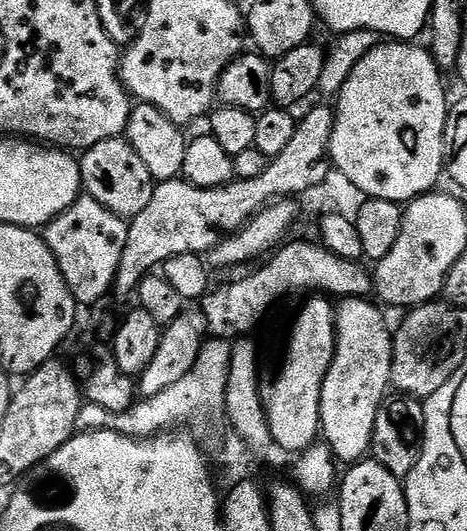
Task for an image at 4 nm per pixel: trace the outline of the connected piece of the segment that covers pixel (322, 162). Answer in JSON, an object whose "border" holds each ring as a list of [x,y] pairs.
{"border":[[[330,106],[315,107],[312,111],[305,112],[303,119],[301,115],[296,122],[293,141],[285,145],[284,151],[276,159],[268,162],[261,177],[232,181],[224,187],[195,187],[182,177],[158,184],[153,197],[149,197],[149,205],[145,205],[145,209],[141,209],[141,213],[137,213],[127,224],[125,253],[121,253],[121,265],[115,274],[113,295],[119,299],[131,299],[136,294],[139,282],[156,269],[162,268],[163,264],[173,257],[206,256],[208,251],[213,250],[223,240],[224,235],[236,234],[252,215],[262,211],[264,207],[276,201],[286,200],[288,197],[303,197],[311,186],[321,184],[329,172],[329,152],[334,124],[335,112]]]}

